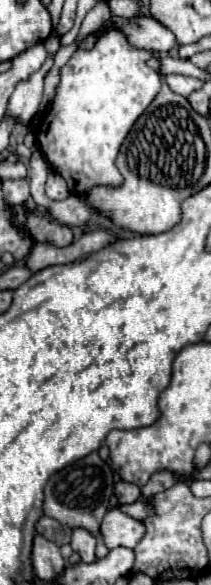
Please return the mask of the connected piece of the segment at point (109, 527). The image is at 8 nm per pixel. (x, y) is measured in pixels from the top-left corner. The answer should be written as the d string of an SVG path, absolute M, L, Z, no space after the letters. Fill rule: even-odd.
M117 506L107 512L107 516L101 524L101 534L103 534L103 542L107 544L109 550L117 548L117 546L135 548L141 542L141 538L145 536L145 524L141 520L127 516Z

